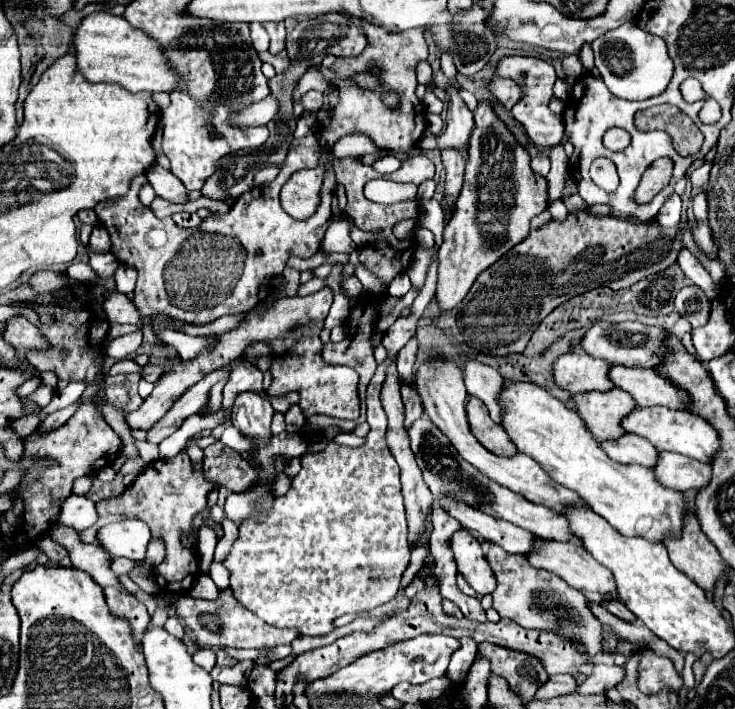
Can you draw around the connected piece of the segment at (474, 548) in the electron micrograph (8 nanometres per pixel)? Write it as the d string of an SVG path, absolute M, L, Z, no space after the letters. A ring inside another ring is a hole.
M459 529L453 535L453 553L459 573L465 577L465 581L479 593L479 595L491 595L497 587L497 581L493 579L493 571L483 555L481 543L473 539L465 529Z

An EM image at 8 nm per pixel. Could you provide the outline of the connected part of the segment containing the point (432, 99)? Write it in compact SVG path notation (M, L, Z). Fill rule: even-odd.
M427 89L427 95L425 95L425 109L429 113L437 113L437 115L443 111L443 103L433 95L431 89Z

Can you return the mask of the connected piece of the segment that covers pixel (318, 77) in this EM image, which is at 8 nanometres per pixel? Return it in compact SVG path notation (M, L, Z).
M310 68L307 73L299 80L297 89L293 93L293 98L299 102L300 98L311 89L325 92L329 88L318 68Z

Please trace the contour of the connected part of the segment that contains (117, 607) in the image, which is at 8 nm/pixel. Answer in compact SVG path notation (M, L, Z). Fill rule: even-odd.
M107 587L105 589L107 605L111 613L125 617L133 627L133 637L137 643L141 643L141 635L149 623L149 613L141 601L133 593L129 593L123 587Z

